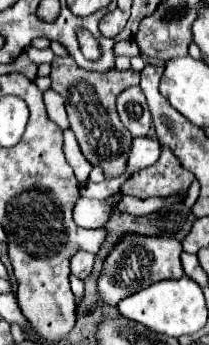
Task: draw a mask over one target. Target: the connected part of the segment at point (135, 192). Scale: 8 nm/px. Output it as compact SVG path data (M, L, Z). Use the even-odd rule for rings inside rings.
M161 146L161 158L157 160L157 164L133 174L123 184L121 192L139 200L153 196L169 198L173 194L185 196L193 180L193 174L189 174L189 170L185 170L177 162L177 156L167 146Z

